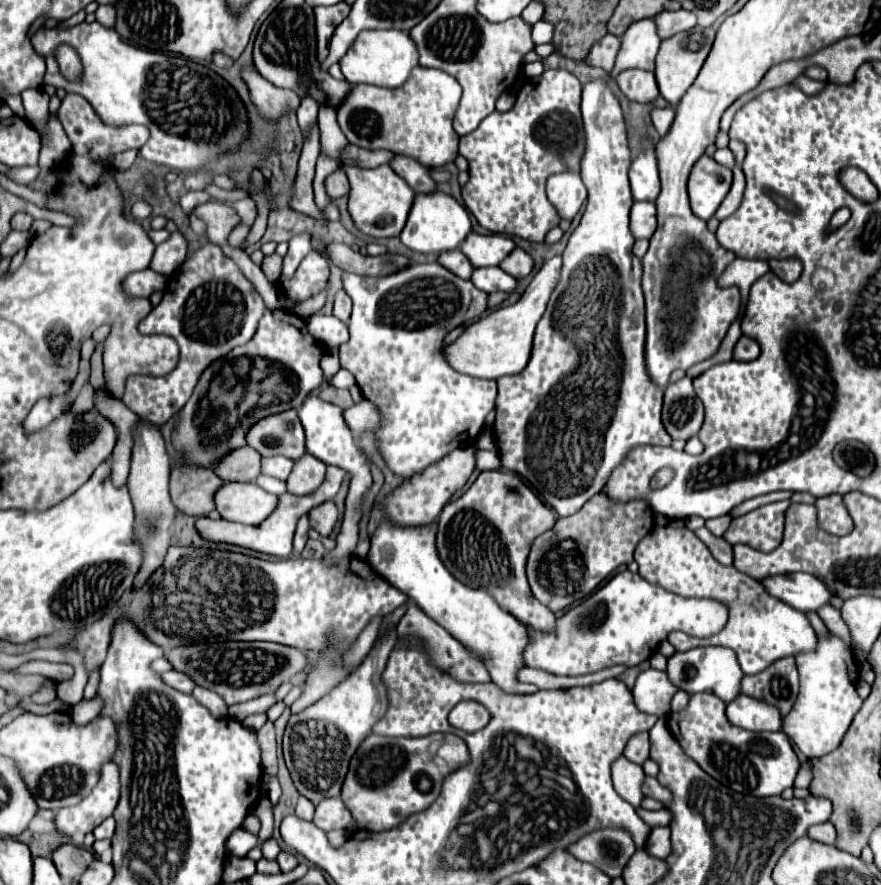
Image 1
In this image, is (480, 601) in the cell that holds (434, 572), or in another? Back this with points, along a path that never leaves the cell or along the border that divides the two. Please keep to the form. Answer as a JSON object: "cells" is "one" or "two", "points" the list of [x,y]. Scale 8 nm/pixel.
{"cells":"one","points":[[450,599]]}

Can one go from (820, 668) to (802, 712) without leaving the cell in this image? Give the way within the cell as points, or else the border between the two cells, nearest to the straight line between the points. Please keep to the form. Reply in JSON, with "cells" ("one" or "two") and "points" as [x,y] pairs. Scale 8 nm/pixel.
{"cells":"one","points":[[813,690]]}

